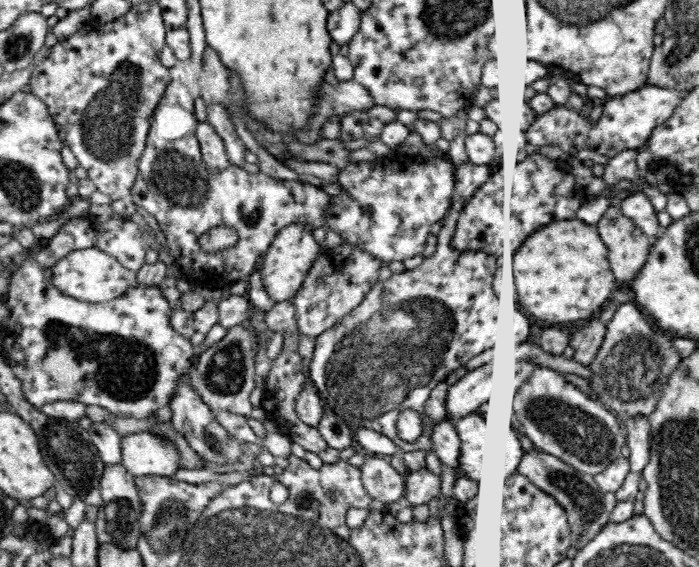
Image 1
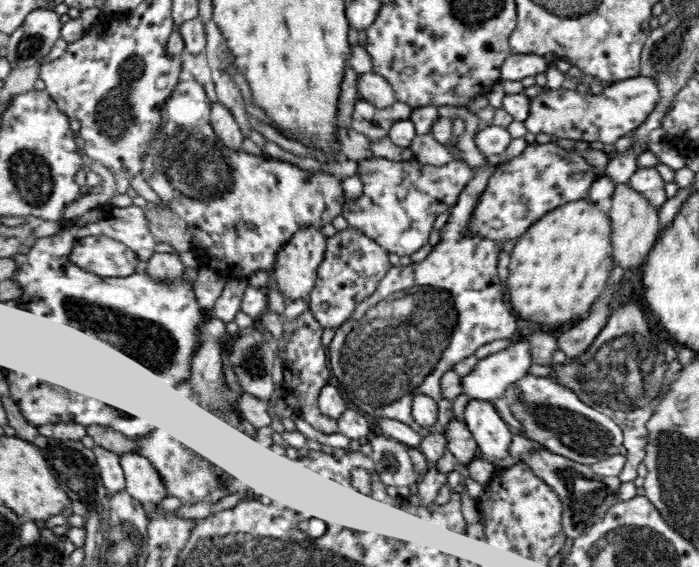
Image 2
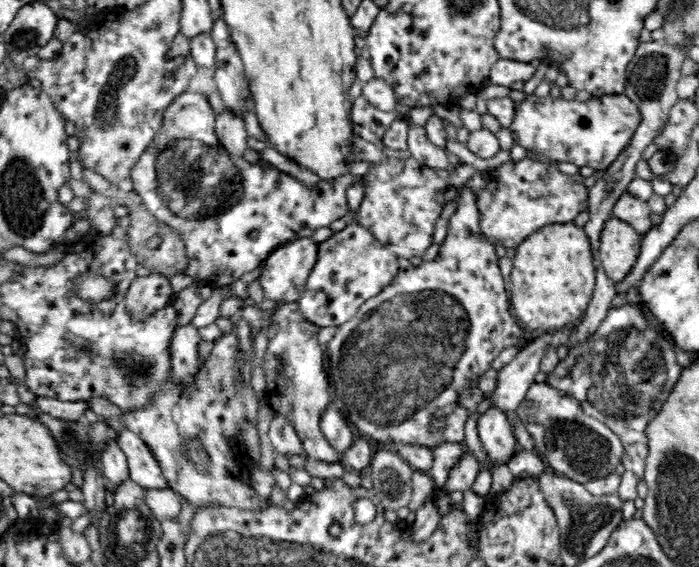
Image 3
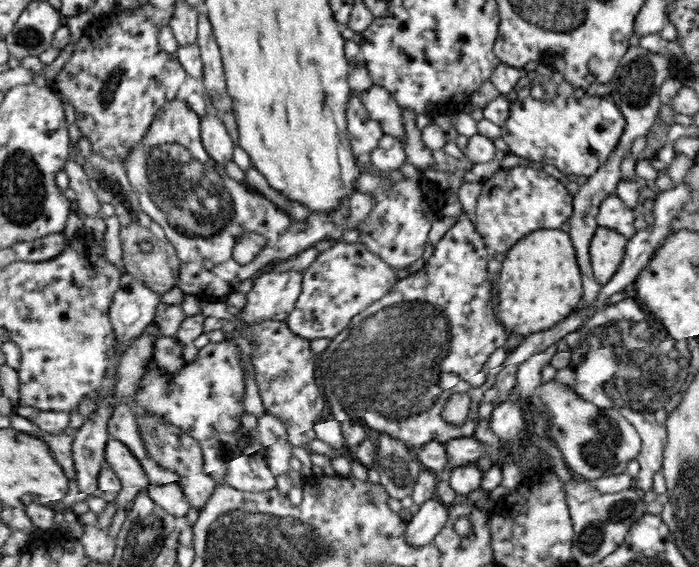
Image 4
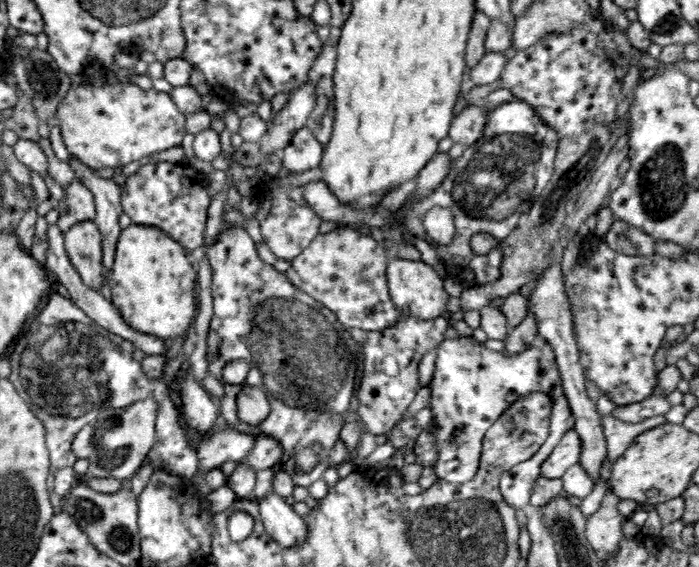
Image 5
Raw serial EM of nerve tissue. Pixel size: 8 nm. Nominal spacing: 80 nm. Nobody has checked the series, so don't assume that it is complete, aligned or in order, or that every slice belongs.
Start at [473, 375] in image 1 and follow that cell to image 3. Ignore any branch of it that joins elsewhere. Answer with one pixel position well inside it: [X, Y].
[512, 384]

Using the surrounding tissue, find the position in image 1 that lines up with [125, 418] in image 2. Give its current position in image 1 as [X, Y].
[124, 398]

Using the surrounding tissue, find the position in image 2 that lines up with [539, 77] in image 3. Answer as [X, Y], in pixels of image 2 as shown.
[553, 69]

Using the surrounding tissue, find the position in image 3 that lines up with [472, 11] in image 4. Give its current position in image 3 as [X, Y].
[474, 4]

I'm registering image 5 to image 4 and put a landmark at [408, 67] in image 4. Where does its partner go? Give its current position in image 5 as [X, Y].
[281, 60]

